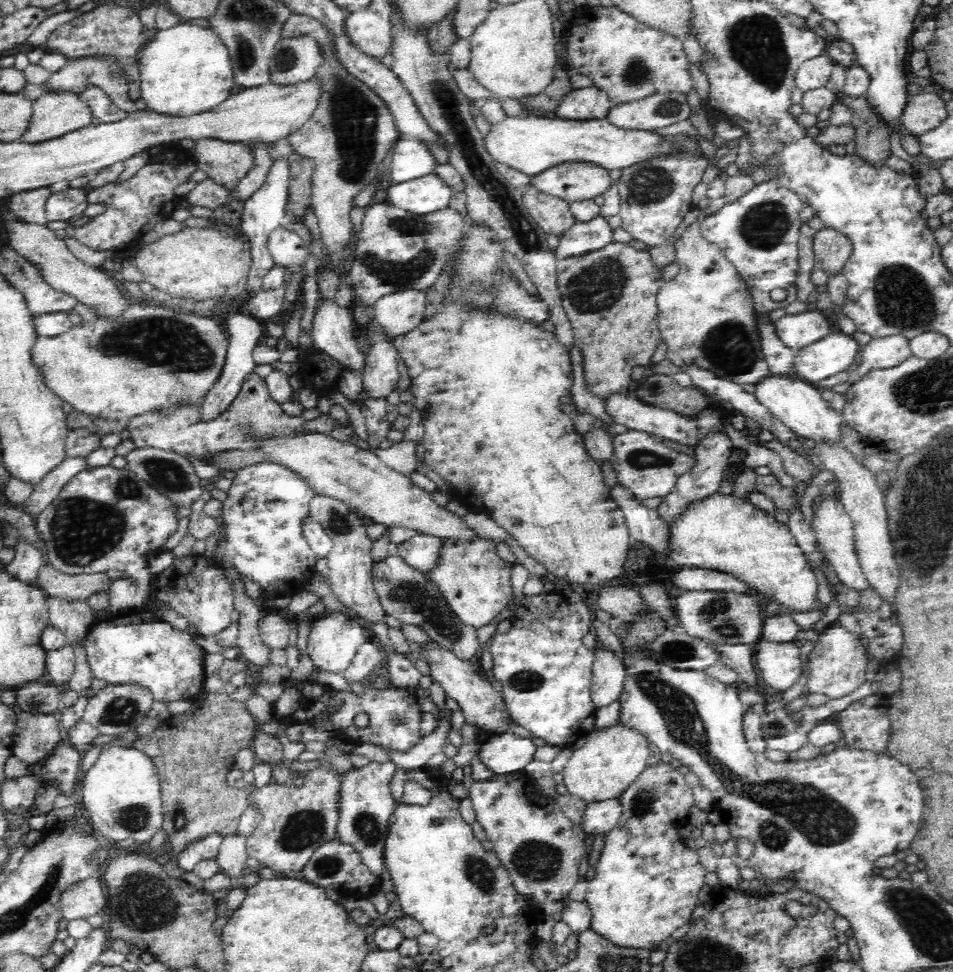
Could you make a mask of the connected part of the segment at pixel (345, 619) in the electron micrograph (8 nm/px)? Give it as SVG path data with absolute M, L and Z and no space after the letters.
M327 609L322 614L311 617L310 636L308 636L306 648L314 667L318 670L327 673L341 673L350 666L358 648L367 640L364 628L362 628L362 621L348 614Z

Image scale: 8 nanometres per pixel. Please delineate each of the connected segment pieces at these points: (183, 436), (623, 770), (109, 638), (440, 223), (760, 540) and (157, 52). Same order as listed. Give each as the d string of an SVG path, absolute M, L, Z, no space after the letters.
M254 371L245 376L242 389L226 412L210 422L199 422L198 406L180 406L176 410L160 410L160 413L147 413L138 418L132 418L127 423L130 439L138 448L159 448L174 450L185 456L194 453L194 458L207 457L214 453L230 449L252 450L257 447L257 438L262 433L276 431L279 433L286 427L296 429L304 424L302 417L287 415L281 405L270 398L265 379Z
M614 724L606 728L595 727L586 736L586 743L571 752L563 770L563 783L567 792L583 801L606 800L619 797L647 767L650 742L642 732Z
M139 611L130 616L108 618L94 624L86 636L87 662L93 678L106 680L108 684L124 684L132 682L150 688L156 701L172 702L172 700L195 700L203 694L205 683L205 652L194 641L187 631L176 630L174 626L156 619L147 621Z
M374 202L370 206L365 206L359 238L352 244L350 272L346 273L350 274L346 279L351 283L353 290L353 305L373 306L384 295L394 294L398 290L428 290L434 282L437 282L443 266L447 264L448 254L460 240L464 222L464 217L449 206L430 214L414 214L392 202Z
M716 491L710 496L693 500L668 527L666 560L676 562L674 565L728 572L740 581L746 581L751 589L755 589L770 602L778 600L781 606L789 607L792 614L808 613L819 608L815 604L818 598L816 576L795 536L772 513L758 508L752 498L738 498L732 493L718 494Z
M176 24L171 28L159 30L148 45L141 52L139 62L141 78L141 98L148 105L148 111L160 112L169 116L194 116L208 112L210 108L218 106L227 96L235 84L233 70L226 45L212 30L194 26L193 24Z

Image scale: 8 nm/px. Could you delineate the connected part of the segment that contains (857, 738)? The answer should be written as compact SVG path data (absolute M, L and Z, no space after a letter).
M874 694L850 704L846 710L838 712L834 719L844 736L845 746L862 750L868 749L877 753L886 752L891 734L890 718L886 714L888 706L888 704L884 704L884 700L880 700L878 694Z

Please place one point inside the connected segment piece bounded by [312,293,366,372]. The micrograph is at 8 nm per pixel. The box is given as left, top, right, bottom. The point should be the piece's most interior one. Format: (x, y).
(334, 331)

